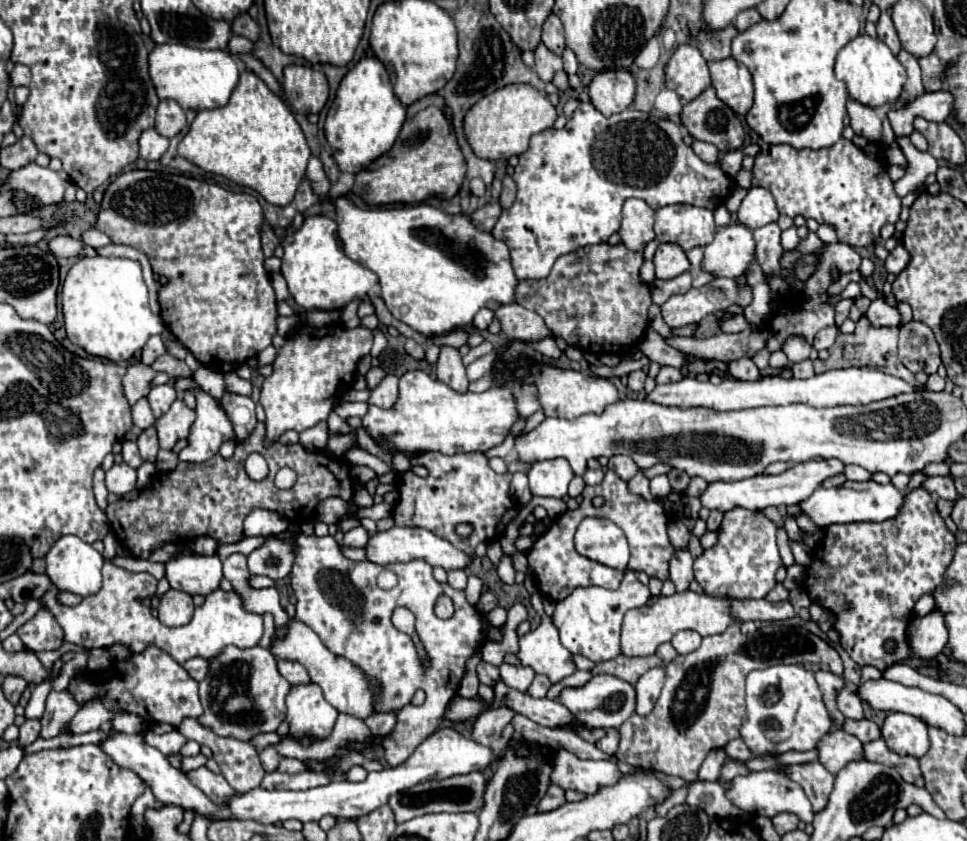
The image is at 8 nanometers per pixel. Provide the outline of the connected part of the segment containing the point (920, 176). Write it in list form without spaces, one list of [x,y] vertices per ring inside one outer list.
[[[897,138],[897,144],[903,150],[903,154],[907,156],[907,172],[905,172],[905,176],[897,180],[897,182],[893,182],[895,192],[903,198],[909,192],[913,192],[917,186],[921,186],[929,174],[937,172],[937,160],[929,152],[919,152],[909,142],[909,138]]]

